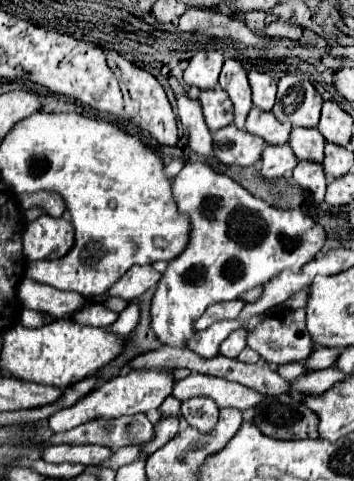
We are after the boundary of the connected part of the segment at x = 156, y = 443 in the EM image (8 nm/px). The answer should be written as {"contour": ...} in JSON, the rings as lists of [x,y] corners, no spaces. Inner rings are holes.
{"contour":[[[170,417],[170,419],[160,419],[160,421],[156,423],[156,439],[150,441],[150,443],[146,443],[146,445],[144,445],[144,451],[146,451],[148,455],[154,453],[154,451],[160,449],[162,445],[166,445],[176,433],[178,433],[178,419],[174,419],[174,417]]]}

